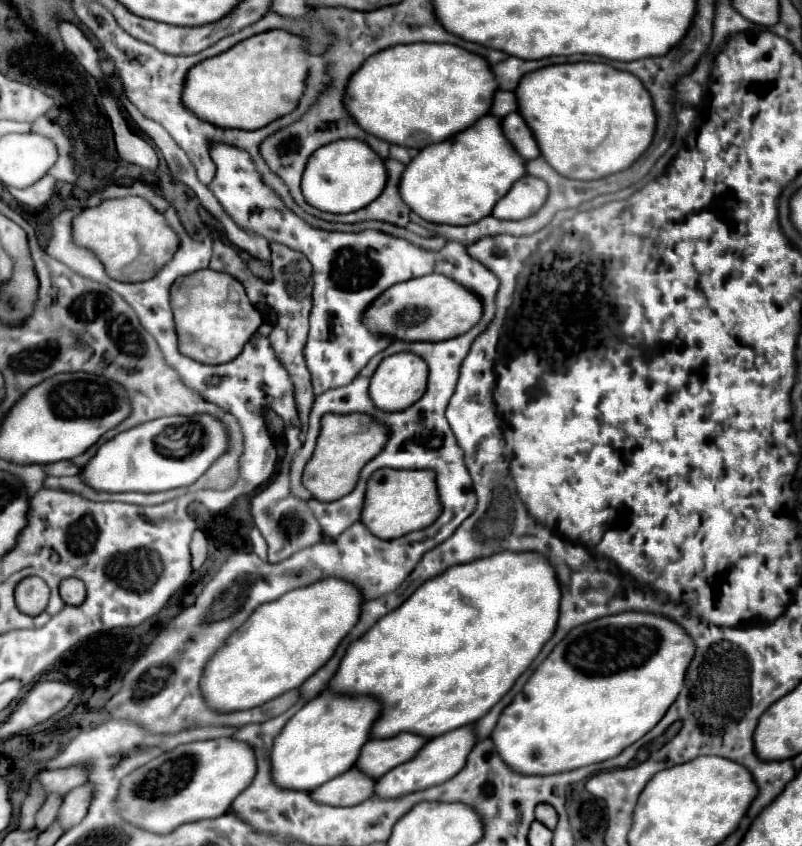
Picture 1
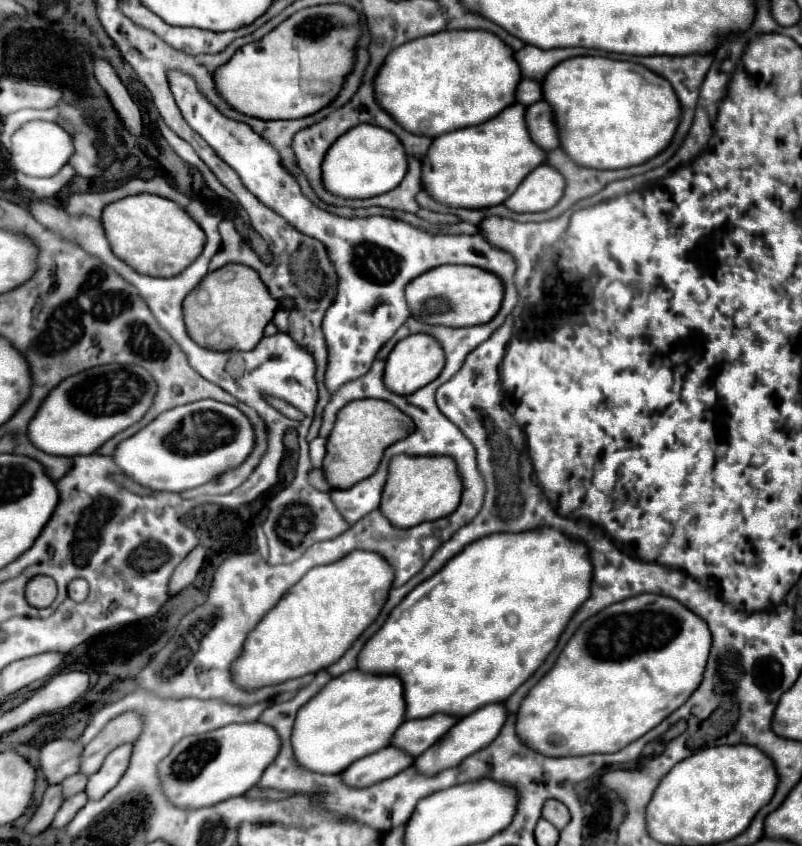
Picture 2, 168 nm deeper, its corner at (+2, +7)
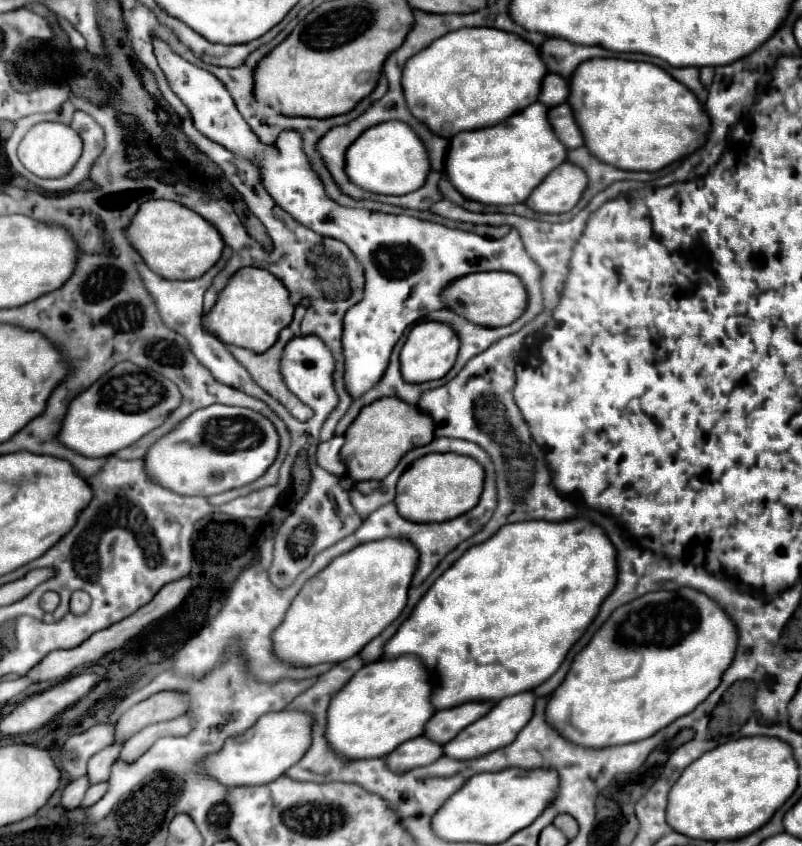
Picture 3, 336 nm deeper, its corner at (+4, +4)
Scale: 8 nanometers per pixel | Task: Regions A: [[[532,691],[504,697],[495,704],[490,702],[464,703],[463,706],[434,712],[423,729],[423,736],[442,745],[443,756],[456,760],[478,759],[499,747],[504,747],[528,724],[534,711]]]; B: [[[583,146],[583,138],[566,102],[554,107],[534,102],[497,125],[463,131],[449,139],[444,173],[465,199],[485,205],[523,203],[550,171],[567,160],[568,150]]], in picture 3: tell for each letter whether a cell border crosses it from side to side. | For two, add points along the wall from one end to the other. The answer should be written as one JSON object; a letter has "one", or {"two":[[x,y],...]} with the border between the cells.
{"A":{"two":[[493,704],[482,716],[462,728],[442,746]]},"B":{"two":[[549,107],[545,113],[545,120],[549,128],[567,150]]}}

